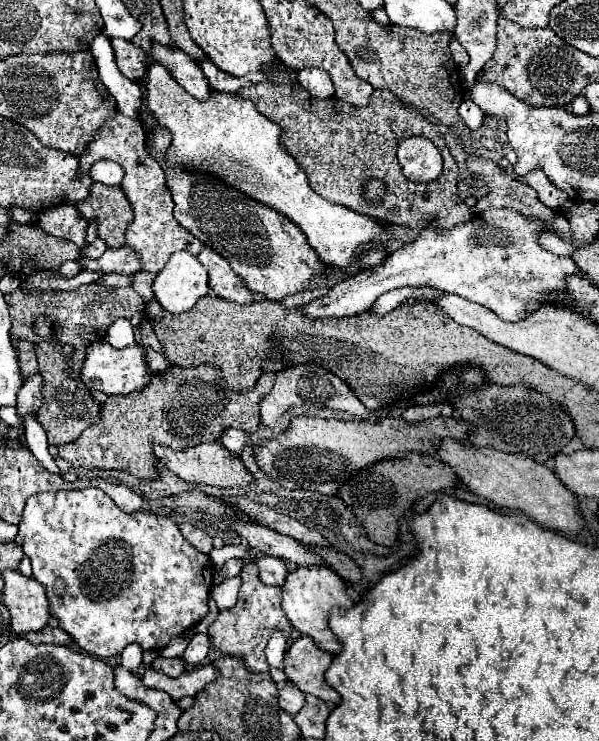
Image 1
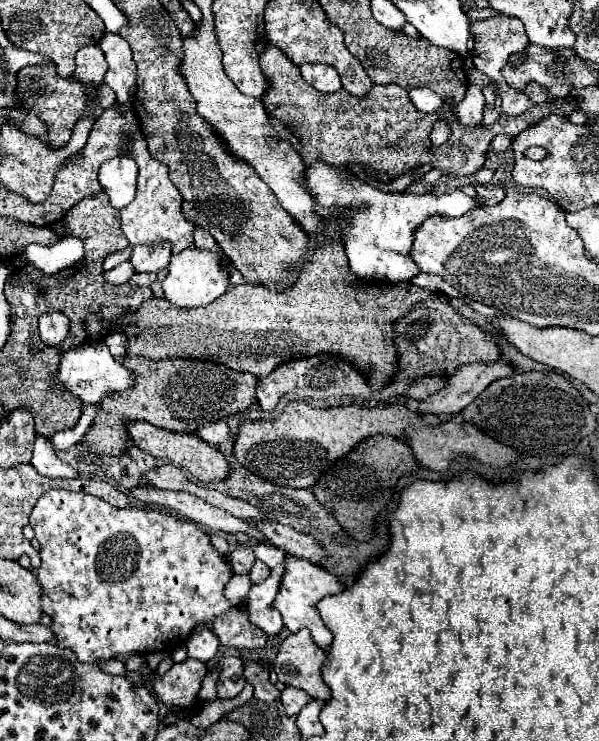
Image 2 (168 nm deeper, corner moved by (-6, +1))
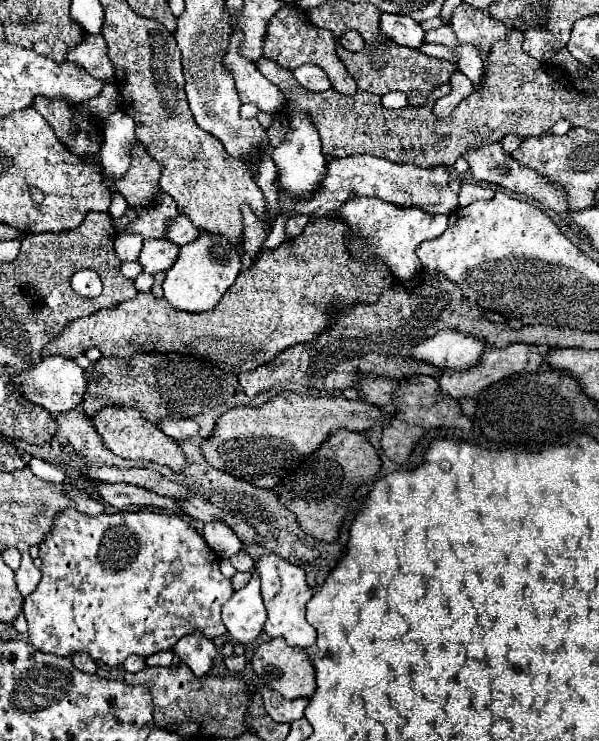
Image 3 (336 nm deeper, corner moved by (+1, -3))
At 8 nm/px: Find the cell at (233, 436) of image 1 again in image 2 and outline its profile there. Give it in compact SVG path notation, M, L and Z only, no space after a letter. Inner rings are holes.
M214 422L210 426L204 426L204 428L194 430L194 434L200 436L204 442L216 446L216 444L222 444L224 438L228 436L228 426L224 422Z

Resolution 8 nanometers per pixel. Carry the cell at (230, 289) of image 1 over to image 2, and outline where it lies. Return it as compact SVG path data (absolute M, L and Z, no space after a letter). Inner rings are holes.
M194 228L194 246L200 248L200 250L214 250L214 252L222 254L222 250L216 244L216 240L212 240L210 232L206 232L204 228Z

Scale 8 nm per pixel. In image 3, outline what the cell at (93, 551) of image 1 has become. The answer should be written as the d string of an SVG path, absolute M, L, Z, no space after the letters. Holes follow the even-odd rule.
M67 508L65 512L57 514L57 520L53 520L53 528L49 534L39 544L39 558L43 560L41 566L41 582L39 586L25 598L23 612L29 624L29 638L31 644L41 650L41 652L51 652L57 656L73 656L77 652L87 652L93 660L105 662L109 666L123 664L127 656L137 654L137 656L151 656L161 650L171 650L177 640L189 632L203 632L207 638L223 636L227 628L221 622L221 606L233 596L231 580L227 580L221 570L219 570L219 556L207 546L203 536L183 518L175 514L163 514L163 512L117 512L117 514L99 514L99 516L85 516L83 512L77 512L75 508Z

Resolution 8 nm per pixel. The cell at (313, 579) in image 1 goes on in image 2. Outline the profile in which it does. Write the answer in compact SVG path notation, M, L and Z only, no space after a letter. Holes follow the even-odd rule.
M288 556L284 560L284 574L282 574L280 588L278 588L278 594L272 602L272 606L278 608L278 612L282 614L286 630L298 632L300 628L308 628L310 634L312 634L312 640L320 648L328 648L332 644L332 632L328 632L328 628L324 628L324 622L316 616L316 602L322 600L324 596L338 594L340 590L342 590L342 584L338 582L338 578L328 574L324 568L320 568L316 564L310 564L308 560Z

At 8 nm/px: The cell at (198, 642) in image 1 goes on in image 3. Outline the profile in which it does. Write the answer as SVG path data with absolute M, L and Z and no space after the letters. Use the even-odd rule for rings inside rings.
M187 634L183 636L175 646L173 652L181 658L181 662L185 662L193 674L203 676L209 672L213 658L215 658L215 646L209 638L201 636L201 634Z

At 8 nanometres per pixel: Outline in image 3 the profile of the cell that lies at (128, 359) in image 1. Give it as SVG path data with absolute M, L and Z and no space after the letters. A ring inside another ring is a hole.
M47 356L47 358L43 358L41 364L37 364L29 372L23 372L21 376L17 376L15 382L17 382L19 392L29 402L43 406L51 414L69 412L75 406L79 406L83 402L85 388L89 386L87 378L85 378L85 370L73 358L65 358L65 356Z

